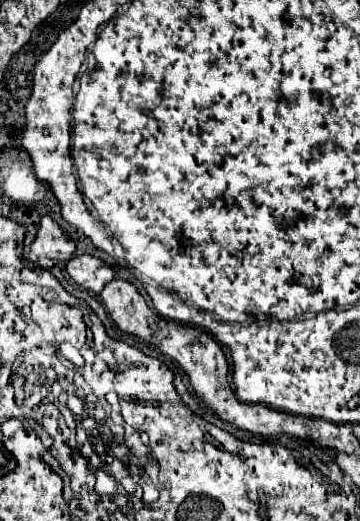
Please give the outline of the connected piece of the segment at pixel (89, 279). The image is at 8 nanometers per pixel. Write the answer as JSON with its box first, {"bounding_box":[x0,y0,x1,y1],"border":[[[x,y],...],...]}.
{"bounding_box":[66,255,114,293],"border":[[[76,255],[66,263],[68,275],[86,291],[100,293],[108,281],[112,281],[114,273],[110,265],[94,255]]]}

